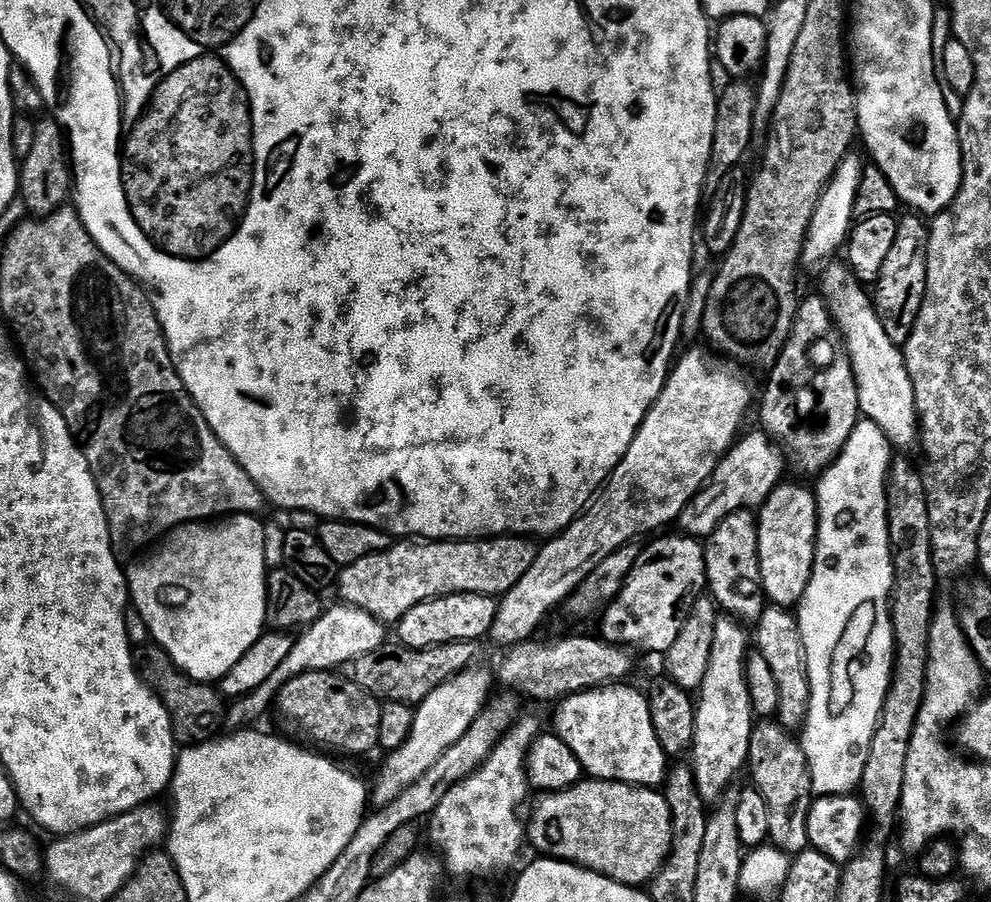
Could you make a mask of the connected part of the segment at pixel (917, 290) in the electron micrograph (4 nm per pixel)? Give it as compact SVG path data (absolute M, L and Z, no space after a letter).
M906 214L896 221L898 235L894 237L894 247L882 265L882 274L874 288L876 313L886 326L890 342L901 346L907 344L912 328L918 322L922 302L926 298L926 266L928 265L928 233L930 224L923 215Z

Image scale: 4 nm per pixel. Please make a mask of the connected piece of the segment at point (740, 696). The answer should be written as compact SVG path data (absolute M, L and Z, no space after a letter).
M727 614L719 617L709 669L706 670L705 680L698 690L696 733L690 753L690 772L696 777L698 790L708 806L723 801L726 796L724 791L739 778L740 771L743 773L748 767L754 713L748 685L750 632L744 628L747 627L741 621Z

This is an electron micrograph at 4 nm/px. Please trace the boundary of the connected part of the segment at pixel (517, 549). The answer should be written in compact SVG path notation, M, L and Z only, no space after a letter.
M497 536L495 538L477 538L474 540L425 540L423 538L404 538L393 543L385 552L362 558L347 565L341 571L338 581L339 599L345 604L353 604L385 622L398 622L407 612L414 610L427 600L437 600L454 594L482 594L493 598L503 597L534 566L537 545L523 536Z

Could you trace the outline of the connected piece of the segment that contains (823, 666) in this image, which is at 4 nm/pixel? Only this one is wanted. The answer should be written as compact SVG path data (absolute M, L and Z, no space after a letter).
M867 418L861 419L854 426L850 438L844 443L839 456L827 465L824 477L820 485L815 485L816 504L820 507L820 525L816 535L816 561L810 578L810 586L806 586L806 594L798 605L798 619L800 621L800 633L802 634L802 646L806 654L806 666L808 667L808 681L810 682L810 706L808 717L804 719L802 733L799 737L800 745L804 748L806 762L812 779L812 790L816 796L847 796L855 793L860 786L866 760L870 756L871 742L874 740L875 731L878 730L880 715L883 714L883 704L887 700L887 692L891 688L891 682L896 667L896 653L898 651L898 633L892 615L892 602L896 586L896 571L892 561L892 522L890 519L890 505L888 502L888 474L892 471L894 449L886 438L884 431L875 422Z

